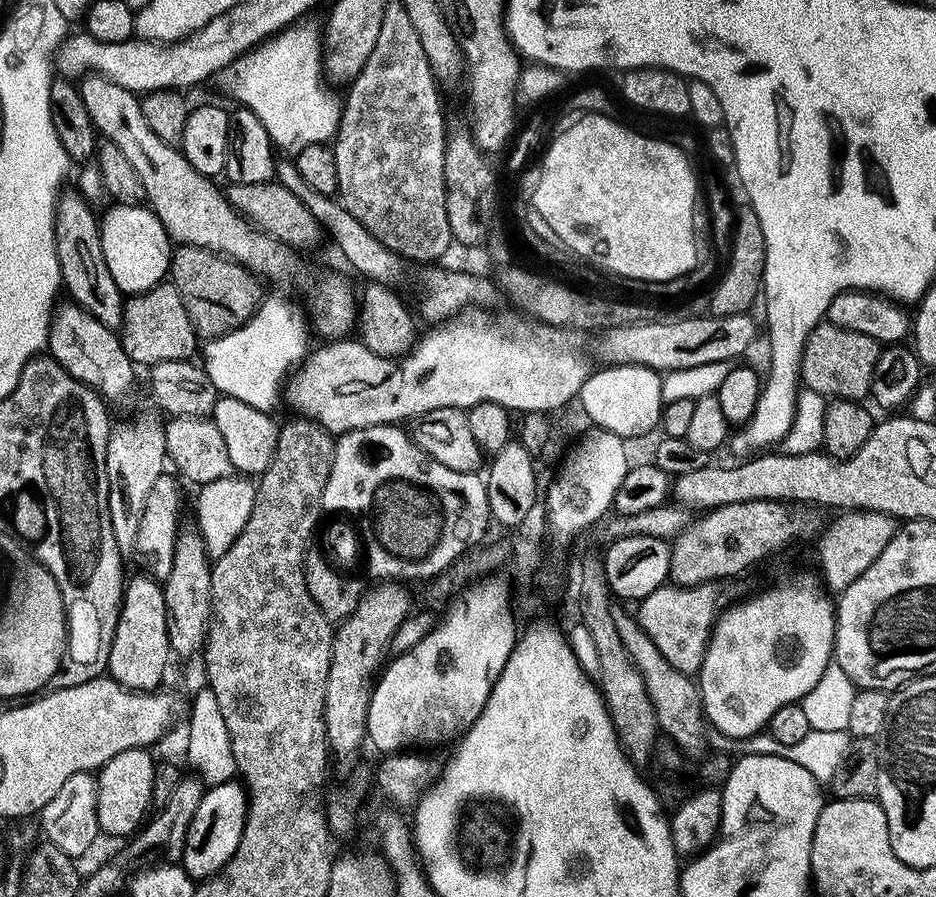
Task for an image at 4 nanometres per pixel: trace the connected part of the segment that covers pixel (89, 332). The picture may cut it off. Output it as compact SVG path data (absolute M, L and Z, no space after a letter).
M65 302L53 311L46 348L71 376L90 386L105 401L124 400L131 394L137 369L126 354L117 331L102 326L102 322L98 322L98 318L94 318L94 314L85 308Z

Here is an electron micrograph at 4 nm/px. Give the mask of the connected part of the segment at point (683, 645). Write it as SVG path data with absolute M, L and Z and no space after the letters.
M666 582L661 588L654 590L654 594L646 594L646 598L639 601L637 608L640 609L635 609L634 612L636 620L650 638L650 642L654 642L654 646L658 648L662 658L666 658L666 662L670 662L670 666L674 666L674 670L682 670L682 674L691 677L695 677L699 673L708 649L708 640L712 637L712 627L716 625L716 620L726 607L724 587L723 583L717 582L680 588L676 584Z

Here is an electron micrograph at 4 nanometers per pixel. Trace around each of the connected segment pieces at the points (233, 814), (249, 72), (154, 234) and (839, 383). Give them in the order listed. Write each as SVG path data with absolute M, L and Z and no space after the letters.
M231 779L205 787L202 802L198 802L198 810L194 810L194 818L188 827L182 861L184 871L193 881L208 879L222 871L226 862L234 858L234 850L238 850L238 842L242 842L242 830L247 817L248 793L243 783Z
M304 23L272 35L214 76L214 83L236 100L232 102L258 114L281 153L295 154L311 144L328 144L340 125L341 101L324 85L322 75L321 29Z
M113 203L111 207L112 209L100 220L102 254L106 254L106 266L110 275L125 294L150 290L169 275L173 241L165 230L164 223L156 217L151 207L143 203Z
M821 322L804 338L800 359L800 382L804 388L814 390L825 398L863 401L872 391L874 362L878 362L882 345L866 334L842 330L838 326Z

